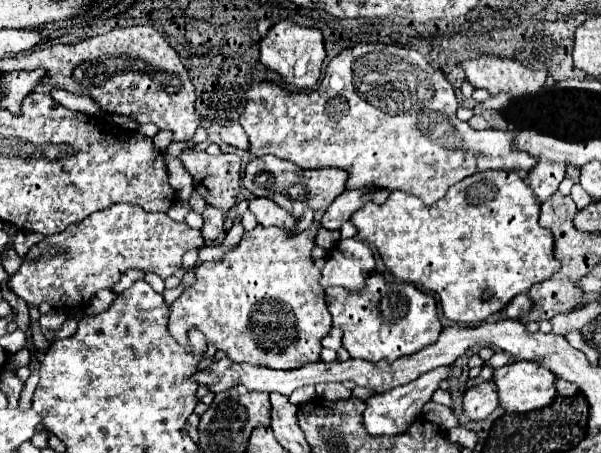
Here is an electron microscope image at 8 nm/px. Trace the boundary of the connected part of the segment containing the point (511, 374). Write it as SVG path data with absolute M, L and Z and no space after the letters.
M532 360L494 368L492 374L498 402L508 412L530 412L548 406L556 396L554 380L556 376L550 370Z

